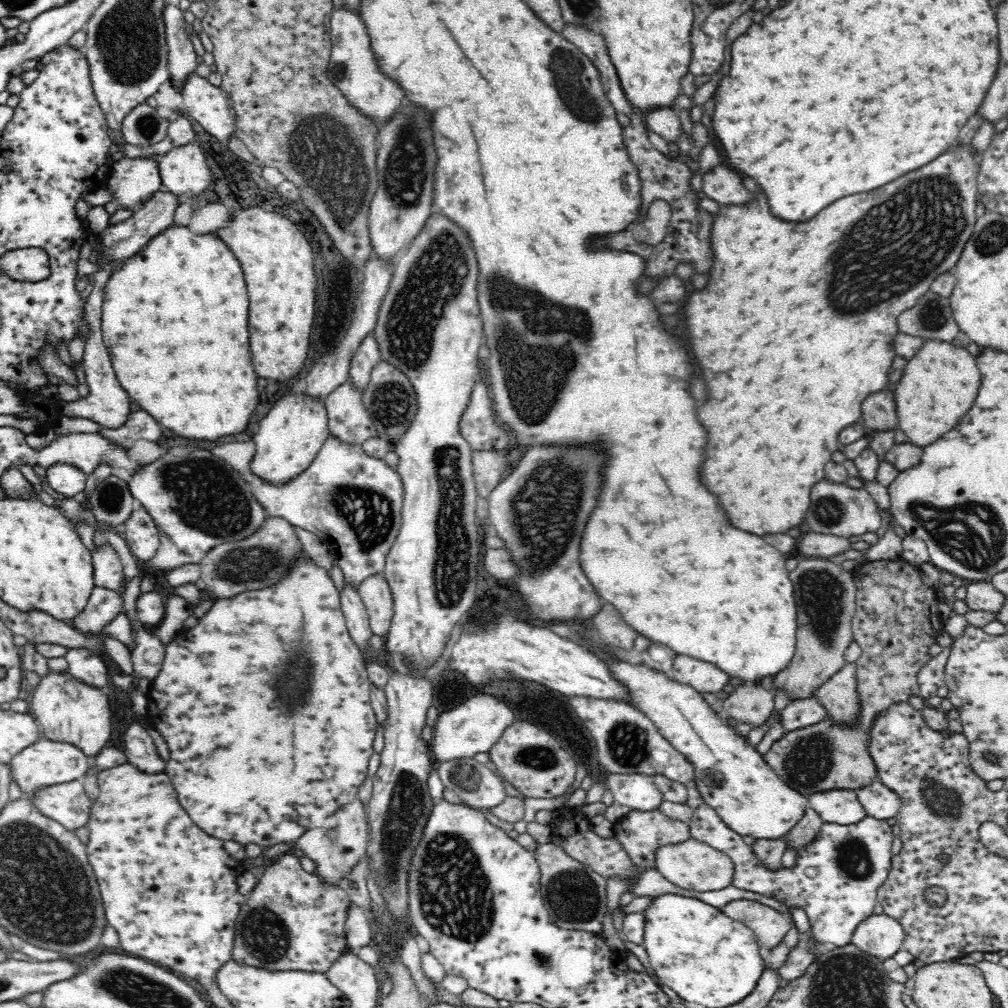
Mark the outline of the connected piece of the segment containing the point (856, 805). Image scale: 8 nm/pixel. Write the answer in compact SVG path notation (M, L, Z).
M854 789L818 792L810 794L807 799L810 807L822 816L824 822L854 824L868 816Z

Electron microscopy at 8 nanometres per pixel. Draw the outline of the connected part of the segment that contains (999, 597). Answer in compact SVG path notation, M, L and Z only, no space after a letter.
M969 582L967 588L968 596L965 602L971 610L984 610L996 615L1006 605L1007 597L997 590L992 582Z

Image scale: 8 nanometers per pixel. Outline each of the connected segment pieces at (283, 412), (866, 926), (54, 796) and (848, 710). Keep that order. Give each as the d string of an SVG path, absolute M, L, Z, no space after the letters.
M304 394L284 398L260 422L260 430L254 436L256 454L250 462L249 470L266 484L286 486L288 482L304 474L304 470L308 470L308 466L314 462L329 437L327 422L324 402L311 400Z
M882 912L872 914L858 924L851 944L858 950L885 961L901 950L904 936L906 932L903 926Z
M72 780L38 790L33 804L44 816L75 832L88 827L94 800L88 797L81 781Z
M846 663L842 670L827 678L811 694L837 724L856 725L860 720L859 696L856 690L856 666Z

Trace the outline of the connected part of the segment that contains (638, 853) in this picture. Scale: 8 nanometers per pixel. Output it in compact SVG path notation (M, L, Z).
M659 808L653 811L640 812L631 810L624 818L613 823L614 836L630 859L639 867L638 873L642 873L646 867L655 867L655 850L664 845L678 844L691 838L690 827L687 823L666 816Z

